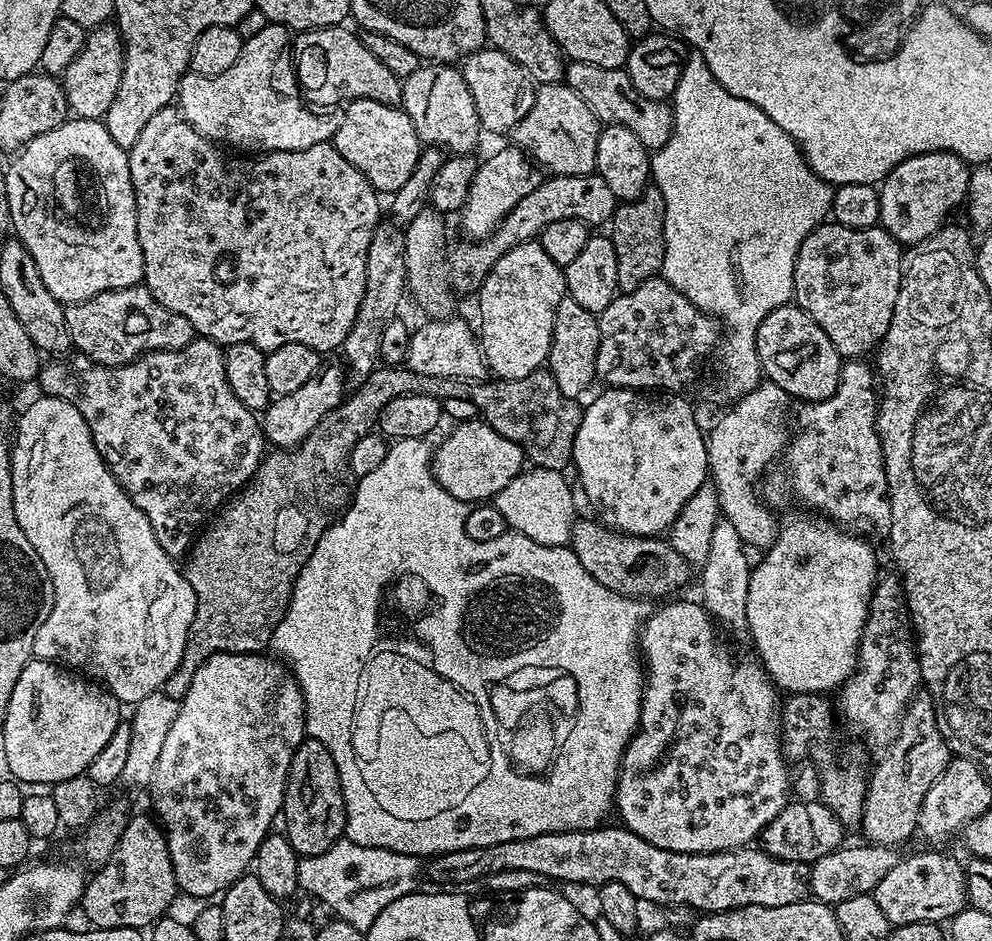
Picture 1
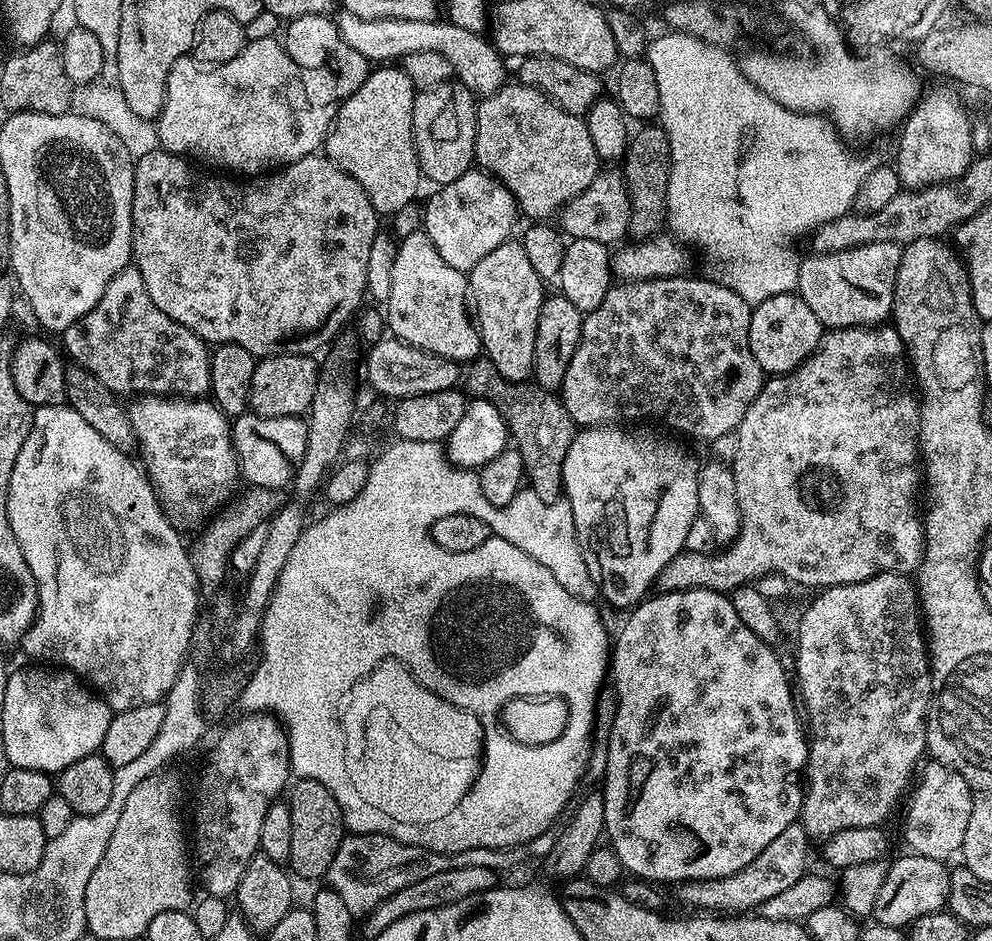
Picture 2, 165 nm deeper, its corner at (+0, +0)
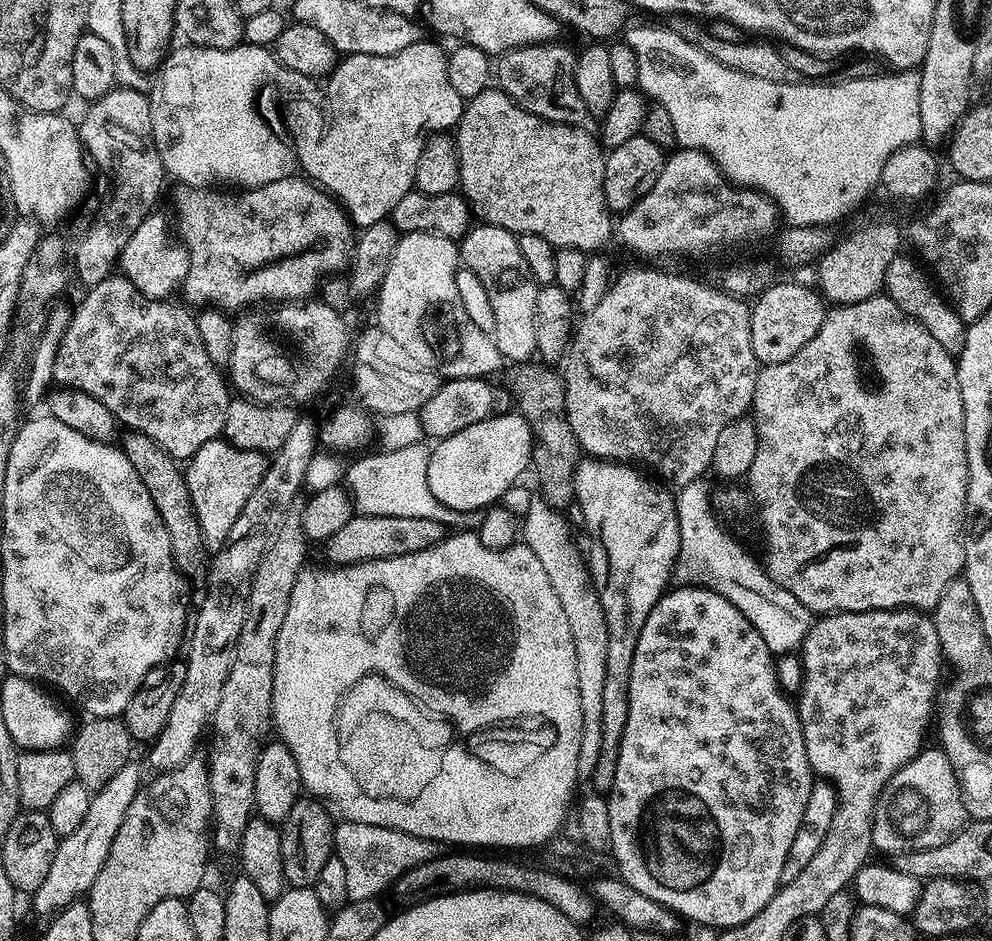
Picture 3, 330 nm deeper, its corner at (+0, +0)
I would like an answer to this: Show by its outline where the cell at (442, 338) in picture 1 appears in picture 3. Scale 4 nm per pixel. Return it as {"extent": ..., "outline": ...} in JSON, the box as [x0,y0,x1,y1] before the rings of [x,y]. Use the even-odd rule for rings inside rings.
{"extent":[352,326,441,417],"outline":[[[378,326],[366,329],[357,342],[355,339],[354,354],[355,350],[352,380],[356,383],[356,396],[361,400],[359,403],[377,417],[407,411],[419,413],[421,406],[440,389],[441,377],[427,368],[413,364],[402,346],[398,346],[398,342],[394,342],[394,338],[390,338],[390,334],[386,334]]]}

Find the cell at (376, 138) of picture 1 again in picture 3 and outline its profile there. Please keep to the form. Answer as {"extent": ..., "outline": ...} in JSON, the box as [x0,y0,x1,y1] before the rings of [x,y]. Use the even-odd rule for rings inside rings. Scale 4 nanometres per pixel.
{"extent":[298,38,466,230],"outline":[[[422,38],[414,46],[406,46],[406,50],[398,50],[398,54],[345,55],[327,77],[328,104],[326,100],[326,127],[322,142],[307,154],[299,154],[298,164],[302,172],[304,168],[303,175],[307,179],[340,201],[340,207],[348,213],[348,219],[357,229],[363,230],[366,226],[374,226],[374,222],[389,219],[398,201],[413,191],[426,133],[435,130],[444,134],[459,124],[466,101],[454,86],[450,86],[447,65],[448,52],[440,49],[434,41]]]}

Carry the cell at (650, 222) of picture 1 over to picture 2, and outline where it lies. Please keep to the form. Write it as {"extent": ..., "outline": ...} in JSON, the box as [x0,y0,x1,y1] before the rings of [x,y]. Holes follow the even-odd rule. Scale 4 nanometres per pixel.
{"extent":[622,122,670,236],"outline":[[[648,122],[631,133],[622,157],[624,181],[630,194],[630,226],[628,236],[655,236],[668,219],[668,183],[670,182],[670,138],[659,123]]]}

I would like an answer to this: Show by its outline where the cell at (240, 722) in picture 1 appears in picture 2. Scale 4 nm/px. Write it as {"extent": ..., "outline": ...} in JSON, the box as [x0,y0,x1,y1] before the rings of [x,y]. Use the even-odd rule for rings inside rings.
{"extent":[192,712,290,898],"outline":[[[263,712],[240,717],[221,734],[216,749],[209,754],[196,784],[196,809],[192,812],[196,823],[194,868],[199,883],[204,883],[207,895],[225,898],[235,893],[250,858],[260,852],[266,810],[277,803],[284,783],[286,788],[290,780],[288,733],[283,724]]]}

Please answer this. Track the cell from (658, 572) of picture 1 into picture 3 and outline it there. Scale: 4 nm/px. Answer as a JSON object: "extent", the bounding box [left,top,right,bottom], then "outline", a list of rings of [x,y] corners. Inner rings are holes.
{"extent":[746,294,968,614],"outline":[[[877,294],[866,298],[862,302],[854,302],[853,304],[832,306],[825,311],[822,326],[818,326],[818,334],[814,334],[814,338],[810,338],[810,342],[806,342],[806,346],[802,346],[802,350],[798,350],[798,354],[794,354],[794,358],[786,358],[786,362],[763,365],[757,371],[750,419],[756,426],[756,453],[754,454],[754,462],[750,466],[746,477],[746,488],[750,493],[751,503],[755,507],[756,504],[760,507],[760,520],[764,523],[765,534],[768,535],[768,549],[764,552],[764,558],[762,556],[762,567],[768,573],[769,578],[778,586],[790,590],[790,594],[794,594],[794,598],[798,598],[798,602],[802,602],[802,606],[806,606],[808,611],[813,614],[869,612],[870,610],[884,610],[886,608],[935,609],[938,598],[942,598],[942,590],[946,590],[946,586],[953,583],[964,570],[964,538],[966,513],[968,511],[968,503],[966,502],[966,494],[968,493],[968,455],[966,454],[966,434],[964,433],[962,390],[958,386],[956,360],[953,353],[945,350],[938,343],[938,338],[934,338],[934,334],[930,334],[930,330],[923,328],[912,316],[907,316],[887,294]]]}

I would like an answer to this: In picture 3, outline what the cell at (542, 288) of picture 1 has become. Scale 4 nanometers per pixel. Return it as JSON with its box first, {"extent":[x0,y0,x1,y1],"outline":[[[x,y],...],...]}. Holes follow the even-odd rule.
{"extent":[458,223,538,362],"outline":[[[477,223],[469,227],[466,235],[458,244],[460,250],[460,263],[465,269],[472,271],[472,276],[484,287],[484,296],[488,299],[488,308],[492,311],[492,328],[490,335],[496,342],[496,348],[501,357],[508,362],[528,362],[536,356],[536,343],[534,342],[534,302],[538,285],[530,274],[530,266],[522,259],[522,250],[517,233],[506,230],[502,226]]]}

